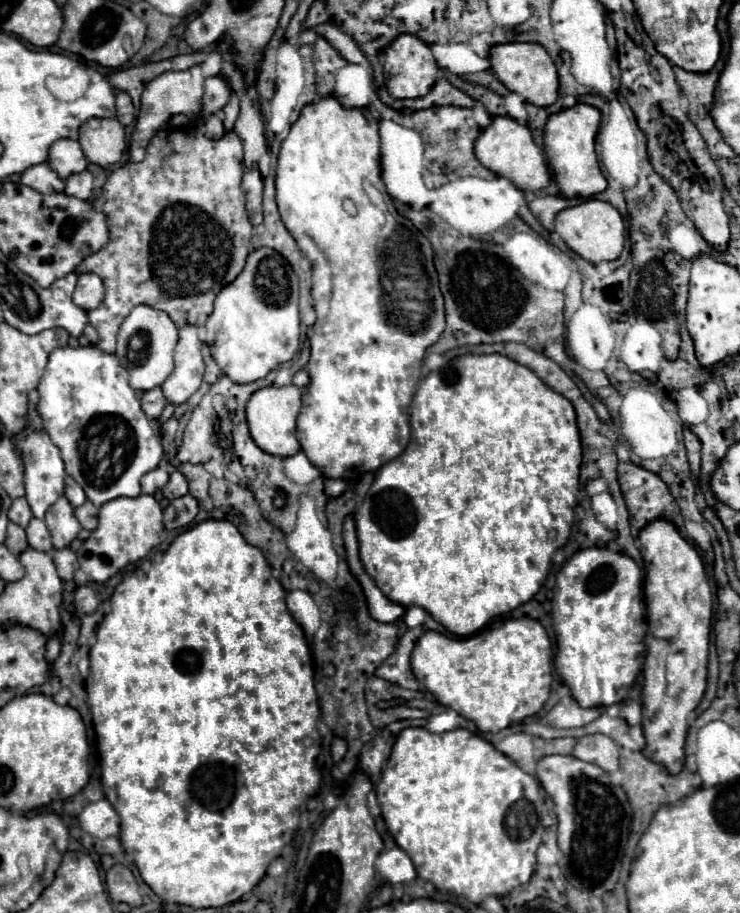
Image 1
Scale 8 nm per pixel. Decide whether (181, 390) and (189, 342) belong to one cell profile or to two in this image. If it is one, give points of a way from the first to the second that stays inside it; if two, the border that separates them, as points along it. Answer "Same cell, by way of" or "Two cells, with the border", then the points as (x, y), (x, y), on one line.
Same cell, by way of (179, 391)

